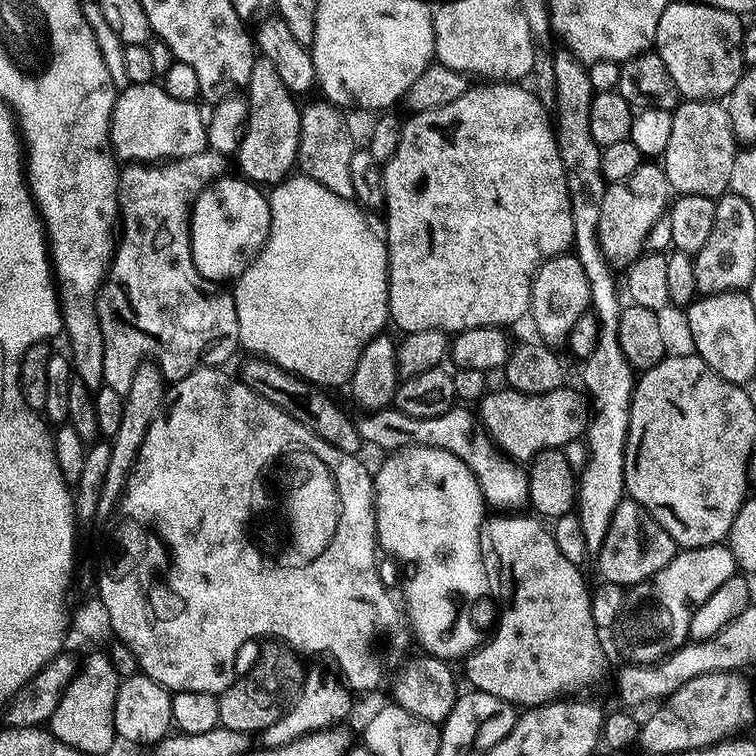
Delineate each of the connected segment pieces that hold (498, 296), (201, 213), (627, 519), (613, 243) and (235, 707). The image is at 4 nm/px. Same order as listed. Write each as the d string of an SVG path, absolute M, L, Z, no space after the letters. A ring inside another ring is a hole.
M484 82L481 88L476 86L469 87L467 92L463 92L458 98L454 98L452 102L446 106L438 106L434 110L426 110L425 112L417 112L409 115L403 121L404 129L402 130L402 138L398 142L398 150L394 150L394 154L389 158L387 164L383 165L384 170L384 208L388 212L388 236L386 232L386 243L388 246L388 315L391 323L397 324L401 328L401 333L421 332L422 330L438 330L445 334L455 334L462 331L468 331L471 328L495 328L497 326L505 326L504 324L512 324L515 320L520 320L529 315L530 305L532 302L532 279L536 276L536 271L545 260L549 260L551 256L559 256L567 253L573 247L574 241L574 222L572 221L572 207L570 206L570 194L566 186L566 174L564 173L564 163L560 157L560 146L558 137L554 131L553 121L544 113L544 108L540 105L540 100L532 92L520 88L516 82Z
M231 174L223 178L212 181L207 188L200 191L200 197L192 205L192 257L194 266L202 278L217 282L235 281L253 260L259 256L264 248L264 243L268 241L268 231L270 230L270 206L268 196L265 195L257 185L247 178L235 180Z
M631 498L621 499L620 505L614 510L606 536L598 549L600 555L600 572L609 584L631 586L641 584L644 580L652 579L662 566L666 566L675 558L678 546L654 522L654 518L636 500Z
M641 162L638 170L634 170L634 174L630 174L630 178L609 183L605 187L604 197L600 203L598 228L596 230L596 241L600 246L600 254L604 256L605 263L616 270L627 270L645 251L650 230L654 226L654 222L660 216L665 215L669 202L670 189L668 179L663 167L656 162Z
M275 638L261 644L264 645L261 646L252 669L245 676L244 673L237 675L232 685L219 693L218 714L222 727L251 734L263 733L265 728L278 722L300 697L300 691L304 688L306 664L300 661L303 659L296 649Z

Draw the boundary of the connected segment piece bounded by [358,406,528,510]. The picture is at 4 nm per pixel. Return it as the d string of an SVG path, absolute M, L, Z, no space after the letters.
M389 406L373 411L364 421L359 421L361 441L373 444L376 448L399 450L409 446L421 448L441 448L458 457L474 474L485 505L492 510L520 510L528 504L528 472L511 456L505 455L497 447L495 440L480 423L475 411L467 412L467 407L453 406L438 418L415 420Z

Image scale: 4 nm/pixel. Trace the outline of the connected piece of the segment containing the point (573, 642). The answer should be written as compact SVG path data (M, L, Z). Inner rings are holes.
M524 514L493 515L496 517L493 520L491 517L486 524L486 540L487 543L489 540L490 543L496 544L494 548L496 560L504 556L503 562L499 563L500 568L506 564L516 564L520 556L524 556L524 564L532 560L532 568L524 568L524 576L532 576L532 580L520 580L520 584L524 584L524 592L511 589L510 598L520 600L520 604L513 604L508 600L506 606L511 608L512 612L520 608L520 616L506 616L500 612L498 627L495 629L496 637L494 632L487 643L467 657L468 680L475 691L494 694L513 706L549 705L560 697L575 697L575 692L598 683L604 676L604 652L600 649L601 633L590 610L592 601L590 584L584 581L584 576L576 569L575 562L552 541L551 534L540 525L543 523L539 519L531 515L528 515L529 517L520 515ZM528 592L540 592L540 600L544 600L544 596L556 596L556 600L552 600L552 616L544 612L544 604L532 604L532 616L528 616ZM528 668L552 668L552 672L528 672Z

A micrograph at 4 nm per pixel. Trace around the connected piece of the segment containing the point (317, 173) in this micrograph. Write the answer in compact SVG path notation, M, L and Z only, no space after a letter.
M319 99L300 108L298 168L303 175L326 186L334 194L351 197L350 158L358 149L350 138L345 113L327 99Z

